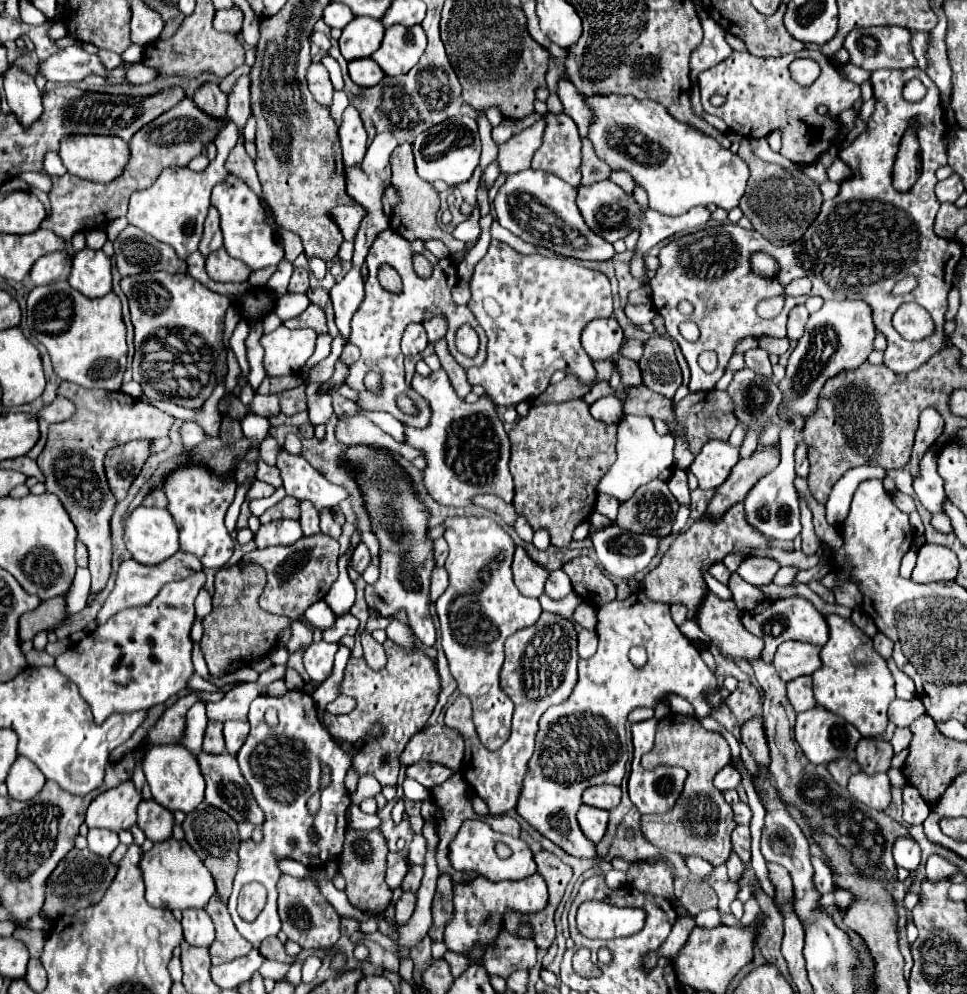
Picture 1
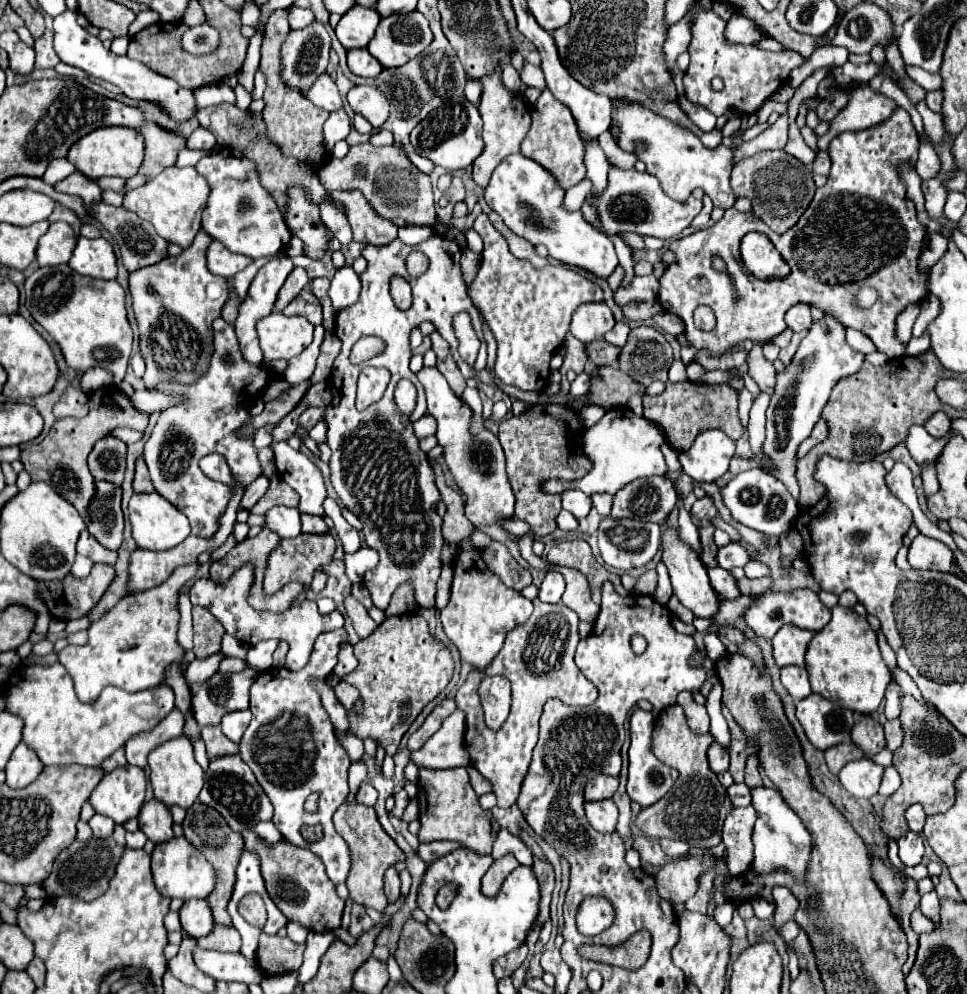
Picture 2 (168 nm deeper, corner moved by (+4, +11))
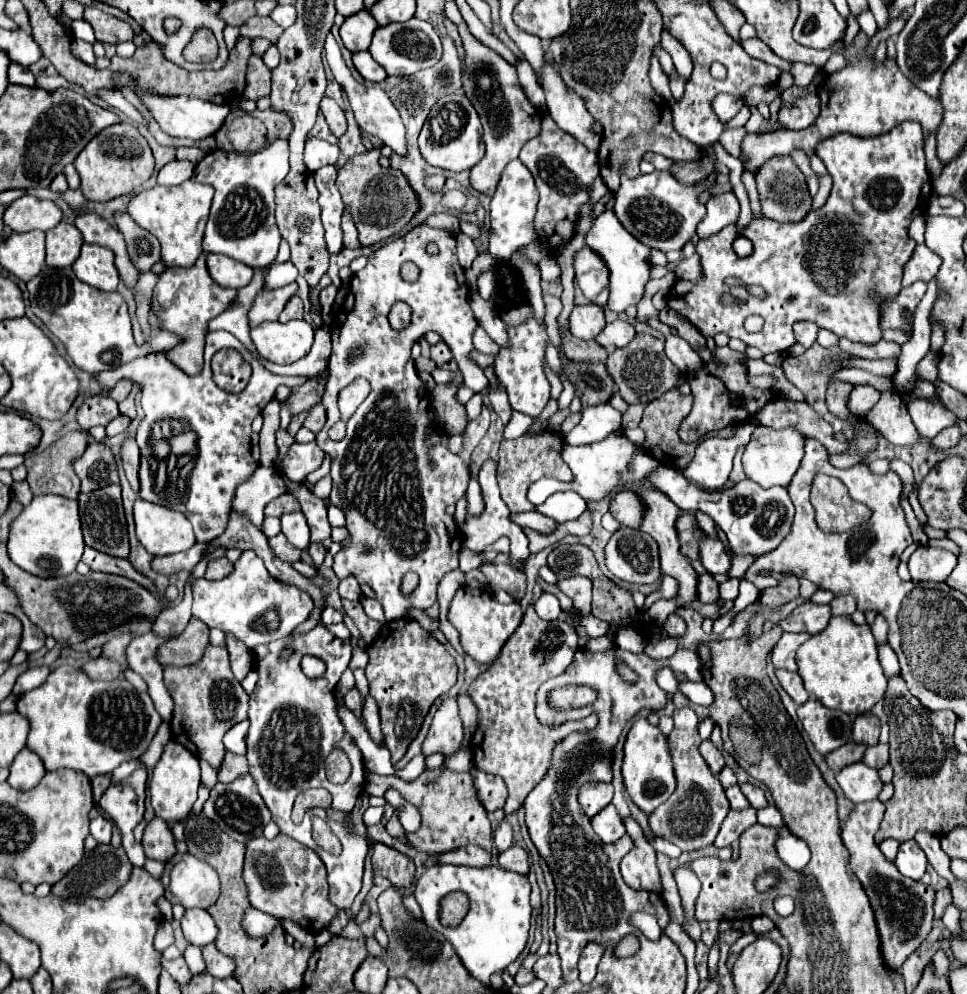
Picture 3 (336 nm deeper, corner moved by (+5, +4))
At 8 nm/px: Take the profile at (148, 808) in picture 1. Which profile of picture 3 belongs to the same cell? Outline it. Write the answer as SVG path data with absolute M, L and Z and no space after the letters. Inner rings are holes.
M153 817L143 833L143 849L145 855L157 861L167 861L175 853L175 839L169 829L167 821L161 821L159 817Z

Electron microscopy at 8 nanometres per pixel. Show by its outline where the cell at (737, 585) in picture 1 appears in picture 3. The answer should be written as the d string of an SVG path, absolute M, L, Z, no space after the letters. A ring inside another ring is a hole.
M703 573L699 577L697 597L701 603L717 603L719 601L719 583L713 579L711 573Z

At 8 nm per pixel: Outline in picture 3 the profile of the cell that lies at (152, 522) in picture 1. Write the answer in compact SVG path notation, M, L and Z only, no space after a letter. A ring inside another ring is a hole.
M137 499L133 517L137 539L151 555L173 555L195 543L191 523L183 513Z

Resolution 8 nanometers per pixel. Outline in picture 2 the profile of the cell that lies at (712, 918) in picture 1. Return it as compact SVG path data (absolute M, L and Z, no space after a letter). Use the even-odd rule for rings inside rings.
M726 900L724 904L720 904L720 906L716 906L716 908L714 908L714 920L716 920L722 928L725 928L730 924L732 916L734 916L734 912L736 912L736 904Z

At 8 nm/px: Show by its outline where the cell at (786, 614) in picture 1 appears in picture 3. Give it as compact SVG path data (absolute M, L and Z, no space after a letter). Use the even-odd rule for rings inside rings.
M811 601L801 603L793 613L787 617L787 631L795 633L821 633L825 625L831 619L831 609L829 605L815 605Z

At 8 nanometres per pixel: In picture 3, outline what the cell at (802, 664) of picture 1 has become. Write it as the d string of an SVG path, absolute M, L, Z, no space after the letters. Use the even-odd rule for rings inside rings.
M783 633L777 645L773 647L771 661L777 669L787 669L787 671L797 671L795 663L795 653L801 643L805 643L811 635L809 633Z

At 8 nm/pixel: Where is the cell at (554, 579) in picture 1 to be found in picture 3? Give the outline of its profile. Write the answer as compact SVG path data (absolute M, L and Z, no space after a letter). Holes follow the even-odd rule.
M543 593L533 605L535 605L535 611L539 613L539 617L543 617L545 621L555 621L561 613L559 599L553 593Z

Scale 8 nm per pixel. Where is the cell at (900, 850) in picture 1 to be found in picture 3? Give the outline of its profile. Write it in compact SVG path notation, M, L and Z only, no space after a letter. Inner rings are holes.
M905 841L899 845L899 853L895 859L897 869L911 879L921 879L927 867L927 857L923 853L923 849L915 843L915 841Z

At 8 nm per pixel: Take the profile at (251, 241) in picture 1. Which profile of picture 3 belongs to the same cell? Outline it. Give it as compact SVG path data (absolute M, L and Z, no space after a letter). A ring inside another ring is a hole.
M277 139L263 151L253 155L227 153L215 149L207 153L195 167L193 181L209 183L215 187L211 215L205 227L203 251L221 253L235 261L241 261L253 269L269 265L281 245L281 233L275 225L273 189L289 173L289 147L287 141Z

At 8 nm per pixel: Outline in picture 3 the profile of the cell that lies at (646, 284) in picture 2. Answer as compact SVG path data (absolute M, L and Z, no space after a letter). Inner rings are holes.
M605 209L603 213L599 213L593 229L587 233L587 245L593 251L597 251L609 267L611 293L609 293L607 307L615 313L623 313L625 309L635 307L643 299L645 285L649 281L649 251L651 249L643 245L641 241L637 241L631 233L627 233L611 209Z

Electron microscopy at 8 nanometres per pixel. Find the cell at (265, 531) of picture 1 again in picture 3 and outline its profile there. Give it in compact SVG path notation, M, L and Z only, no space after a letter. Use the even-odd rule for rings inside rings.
M287 513L281 517L281 533L297 549L307 549L309 545L309 527L301 513Z

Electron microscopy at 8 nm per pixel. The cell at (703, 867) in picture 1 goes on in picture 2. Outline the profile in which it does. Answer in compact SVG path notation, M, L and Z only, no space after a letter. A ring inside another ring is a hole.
M662 838L662 840L660 840L660 846L662 846L662 850L664 850L670 858L680 858L680 856L686 856L686 854L688 854L688 844L682 842L682 840Z

